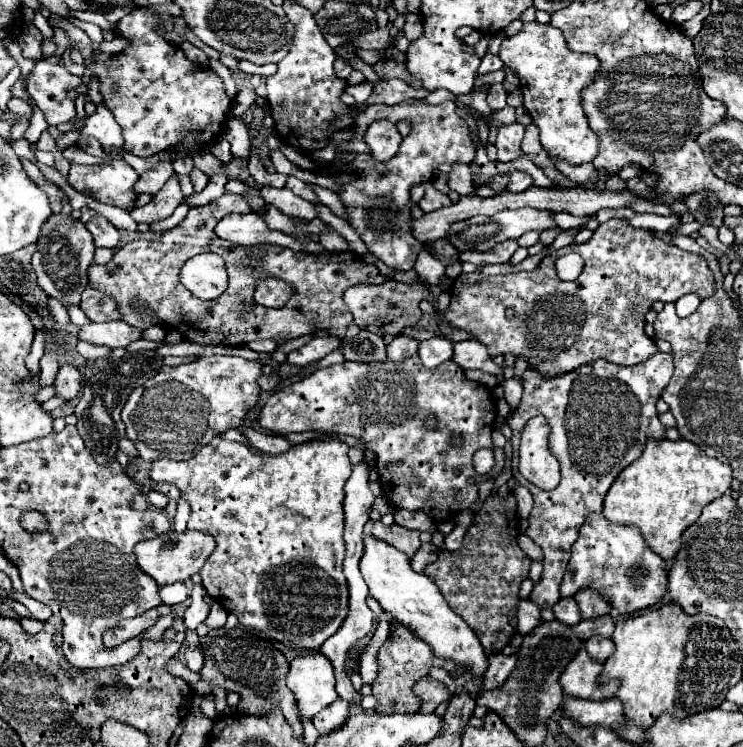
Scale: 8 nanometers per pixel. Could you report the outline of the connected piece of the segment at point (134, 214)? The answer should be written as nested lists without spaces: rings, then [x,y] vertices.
[[[175,173],[165,185],[163,189],[151,199],[149,205],[145,207],[137,207],[131,211],[131,217],[137,223],[153,223],[153,221],[161,221],[165,217],[169,217],[177,205],[183,201],[183,193],[181,193],[181,183],[179,183],[179,175]]]

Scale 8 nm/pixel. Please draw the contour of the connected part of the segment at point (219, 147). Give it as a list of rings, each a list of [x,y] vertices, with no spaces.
[[[222,139],[216,144],[210,145],[209,151],[224,163],[229,163],[231,159],[233,159],[233,156],[230,151],[230,143],[225,139]]]

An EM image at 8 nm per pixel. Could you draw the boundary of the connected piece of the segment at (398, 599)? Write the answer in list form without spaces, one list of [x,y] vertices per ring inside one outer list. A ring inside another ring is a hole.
[[[363,537],[365,553],[361,559],[361,573],[365,583],[369,585],[369,593],[379,601],[379,605],[391,613],[391,617],[407,627],[415,637],[425,641],[431,651],[447,661],[455,661],[457,665],[467,667],[473,677],[483,677],[487,671],[487,655],[479,637],[471,627],[447,605],[439,587],[423,573],[415,573],[409,565],[405,553],[387,545],[385,541],[377,541],[375,537]]]

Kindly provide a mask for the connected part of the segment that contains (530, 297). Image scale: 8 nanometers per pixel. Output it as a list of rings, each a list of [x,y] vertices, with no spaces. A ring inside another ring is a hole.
[[[609,219],[597,227],[587,243],[567,245],[557,253],[547,255],[533,271],[511,271],[495,277],[487,277],[483,273],[459,275],[451,283],[451,305],[445,311],[445,319],[487,345],[491,355],[525,355],[533,369],[543,375],[557,375],[573,371],[595,359],[607,359],[617,365],[635,365],[645,361],[657,353],[657,345],[643,331],[645,313],[651,309],[651,303],[675,303],[687,293],[695,293],[701,299],[715,293],[715,277],[705,257],[681,251],[675,245],[671,247],[663,239],[655,237],[653,231],[635,229],[627,219]],[[567,253],[579,253],[585,261],[583,271],[575,281],[561,281],[557,277],[555,261]],[[509,307],[515,311],[515,319],[505,317],[505,309]]]

